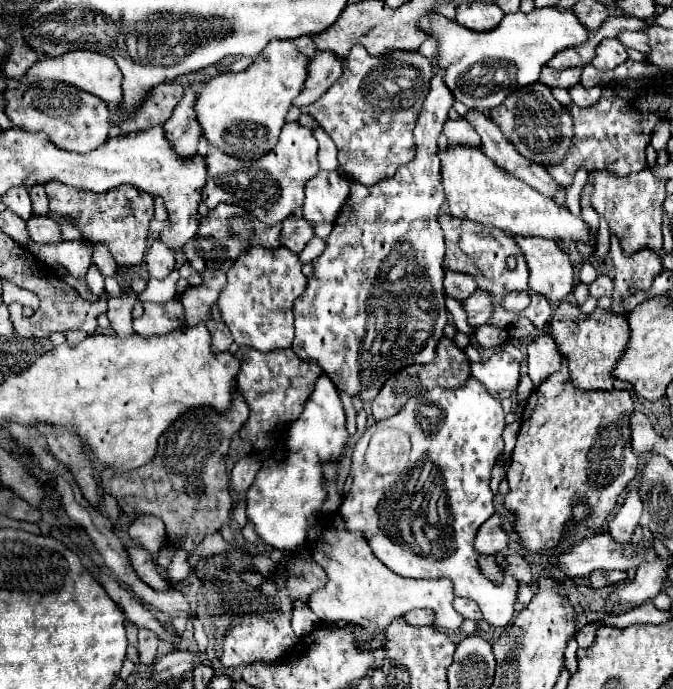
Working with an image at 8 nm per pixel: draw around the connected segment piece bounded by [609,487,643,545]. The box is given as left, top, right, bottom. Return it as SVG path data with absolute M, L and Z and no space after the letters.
M635 487L627 493L623 507L615 515L615 519L609 523L609 535L613 537L613 541L619 541L619 545L631 541L631 535L633 535L635 527L639 525L641 509L643 509L643 503L641 503L641 499L637 495L637 487Z

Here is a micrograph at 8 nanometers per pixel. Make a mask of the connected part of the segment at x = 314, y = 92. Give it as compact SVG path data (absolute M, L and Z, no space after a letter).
M319 51L317 57L309 61L309 77L305 79L305 89L301 89L293 105L307 107L317 101L337 81L337 77L341 77L341 63L343 61L333 53Z

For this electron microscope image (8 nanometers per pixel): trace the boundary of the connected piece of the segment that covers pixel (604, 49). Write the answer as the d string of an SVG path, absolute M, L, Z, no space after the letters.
M603 39L597 47L597 55L593 57L591 65L597 69L615 69L627 61L627 51L617 39Z

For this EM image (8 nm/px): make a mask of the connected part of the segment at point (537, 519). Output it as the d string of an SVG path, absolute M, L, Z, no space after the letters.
M563 359L563 369L549 375L535 391L531 393L513 449L513 461L507 469L509 491L505 495L505 509L515 513L515 531L519 535L521 547L531 553L539 553L551 547L557 547L563 541L565 527L573 521L571 509L577 501L585 503L591 513L587 517L587 527L599 533L603 521L613 511L619 493L629 485L637 475L639 459L631 451L631 427L629 415L633 411L633 399L627 391L581 391L577 389L567 373L567 363Z

